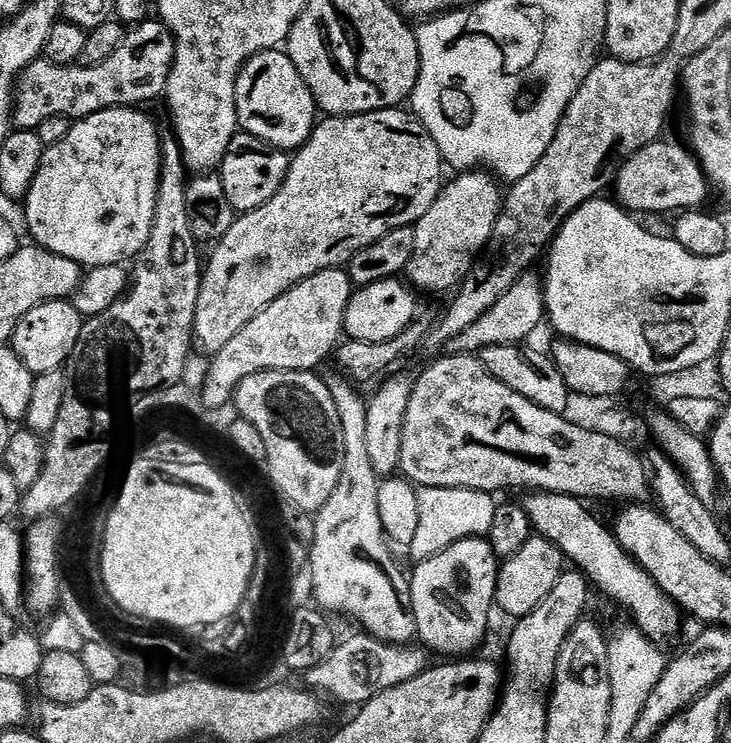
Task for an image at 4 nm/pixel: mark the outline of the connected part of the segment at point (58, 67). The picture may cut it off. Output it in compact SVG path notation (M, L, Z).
M149 18L142 24L135 25L129 31L124 44L118 46L116 53L106 62L98 62L98 66L82 66L75 64L55 64L46 59L30 62L30 66L16 81L16 94L12 106L12 119L20 130L35 130L46 122L46 118L64 116L70 121L84 120L90 114L98 114L111 108L135 108L148 106L151 100L159 101L164 94L164 87L170 78L170 70L174 66L174 38L165 24L159 19Z

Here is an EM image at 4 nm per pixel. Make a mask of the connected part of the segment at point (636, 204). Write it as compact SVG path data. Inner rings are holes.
M657 142L642 146L620 165L614 177L615 199L619 205L632 214L638 212L672 212L700 210L710 196L708 176L702 166L683 143L664 144Z

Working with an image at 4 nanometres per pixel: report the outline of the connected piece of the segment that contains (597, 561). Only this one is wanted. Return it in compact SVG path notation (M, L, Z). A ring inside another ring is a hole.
M533 491L522 500L529 522L535 535L545 536L558 546L565 561L572 560L577 569L596 584L616 604L621 604L632 615L631 623L640 629L653 644L663 645L663 640L672 640L680 632L681 609L660 589L658 582L646 574L646 570L636 563L628 551L616 541L616 533L596 516L587 512L585 501L574 496L563 496L553 492Z

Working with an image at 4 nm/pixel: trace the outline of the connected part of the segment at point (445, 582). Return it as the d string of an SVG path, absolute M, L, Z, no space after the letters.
M473 538L471 540L463 540L462 542L454 542L454 546L450 546L446 550L442 550L438 554L434 554L428 560L417 563L416 569L410 572L410 583L412 586L412 609L414 610L414 622L416 623L416 634L419 643L425 649L431 650L433 653L441 652L444 658L464 658L472 652L484 640L484 635L488 632L488 611L494 608L496 598L496 578L500 575L500 564L494 549L492 549L489 541L484 538Z

